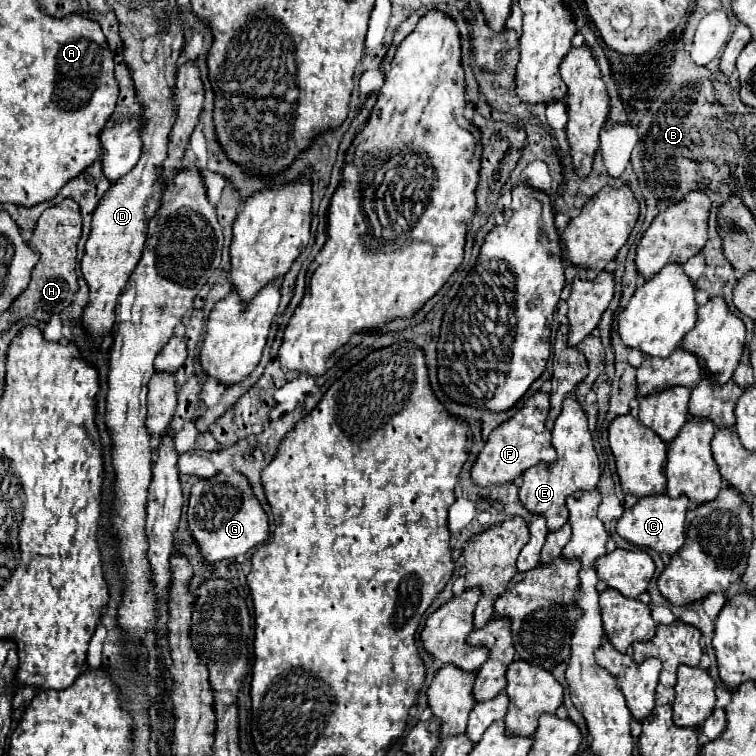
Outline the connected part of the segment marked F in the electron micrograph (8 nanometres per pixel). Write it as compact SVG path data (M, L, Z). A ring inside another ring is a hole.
M535 392L525 406L505 424L495 428L485 442L481 454L477 456L473 468L471 468L471 478L477 486L489 488L489 486L503 486L509 482L515 482L527 468L545 462L553 464L555 462L555 452L551 446L551 432L545 428L545 420L549 414L549 396L545 392Z

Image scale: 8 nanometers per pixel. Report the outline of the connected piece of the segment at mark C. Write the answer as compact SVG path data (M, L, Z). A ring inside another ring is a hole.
M651 496L641 498L633 508L625 510L625 514L617 522L617 534L641 548L651 548L659 554L673 556L677 550L681 550L685 542L685 514L689 510L687 500L669 500L669 496Z

